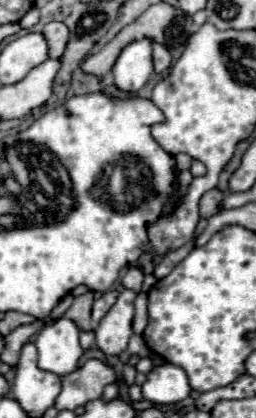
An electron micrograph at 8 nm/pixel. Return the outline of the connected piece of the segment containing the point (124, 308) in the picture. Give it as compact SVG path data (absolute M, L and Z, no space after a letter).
M122 290L114 308L100 320L96 328L96 346L106 354L120 354L126 350L132 332L134 320L134 298L136 292Z

